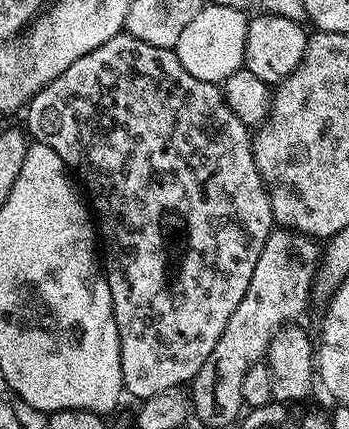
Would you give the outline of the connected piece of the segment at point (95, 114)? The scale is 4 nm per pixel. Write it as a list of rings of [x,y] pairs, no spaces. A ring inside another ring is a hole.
[[[127,34],[110,38],[110,42],[98,46],[98,50],[90,50],[90,54],[78,58],[74,66],[58,74],[54,82],[47,84],[37,96],[33,96],[28,101],[27,112],[27,135],[37,144],[50,146],[50,150],[54,150],[58,158],[62,158],[62,162],[75,173],[78,180],[80,175],[79,183],[82,188],[84,183],[83,191],[98,221],[102,267],[104,275],[108,277],[112,309],[120,335],[125,393],[129,397],[137,396],[137,401],[143,402],[154,398],[154,394],[162,394],[162,390],[187,385],[195,380],[198,370],[202,370],[202,362],[210,358],[210,350],[218,346],[218,338],[222,338],[222,330],[226,330],[230,322],[230,314],[238,310],[238,302],[242,302],[246,294],[246,286],[250,286],[250,274],[254,274],[258,254],[262,254],[262,246],[266,246],[266,238],[274,230],[268,191],[262,182],[262,174],[258,174],[258,166],[254,162],[249,125],[241,122],[238,114],[234,114],[234,110],[226,106],[223,91],[215,83],[194,78],[182,66],[173,49],[150,46],[150,42],[142,42]]]

